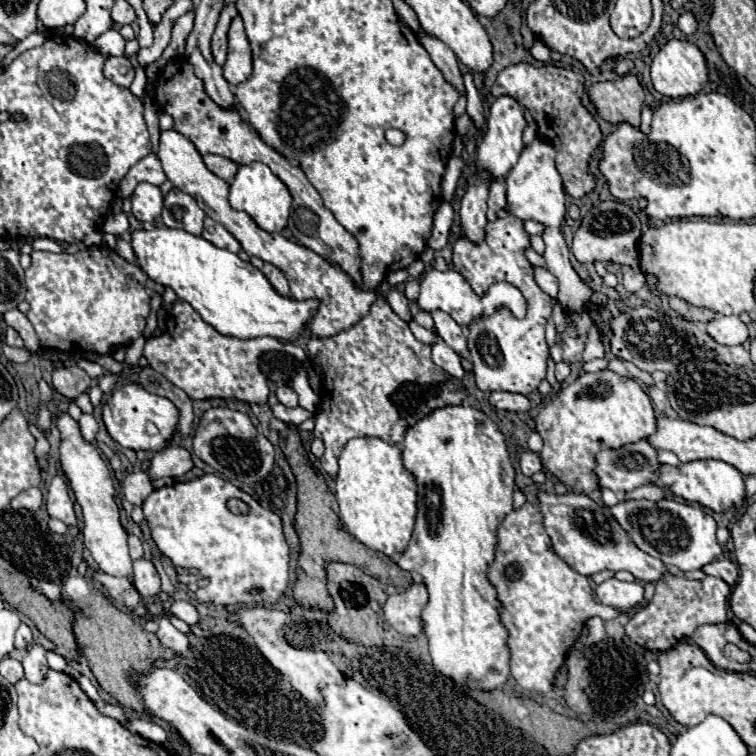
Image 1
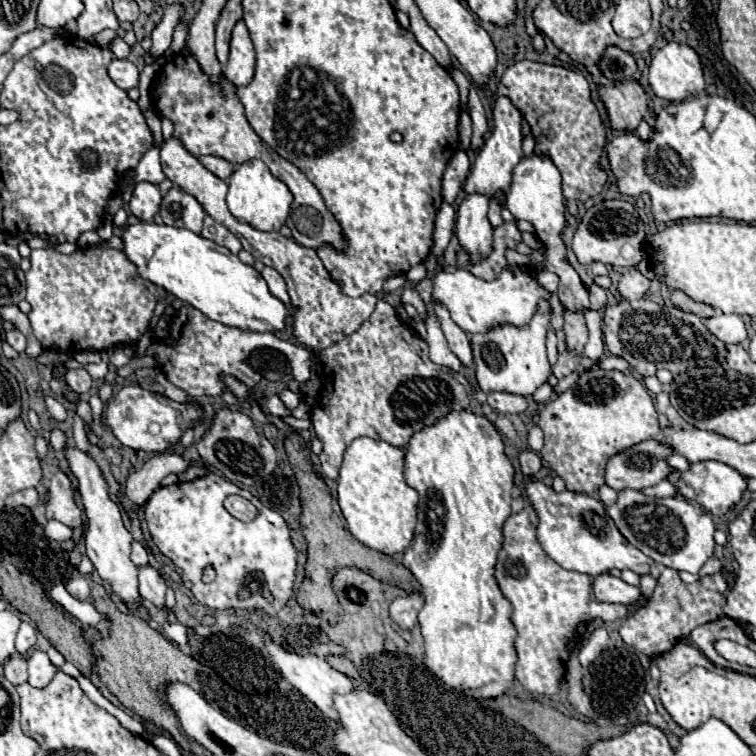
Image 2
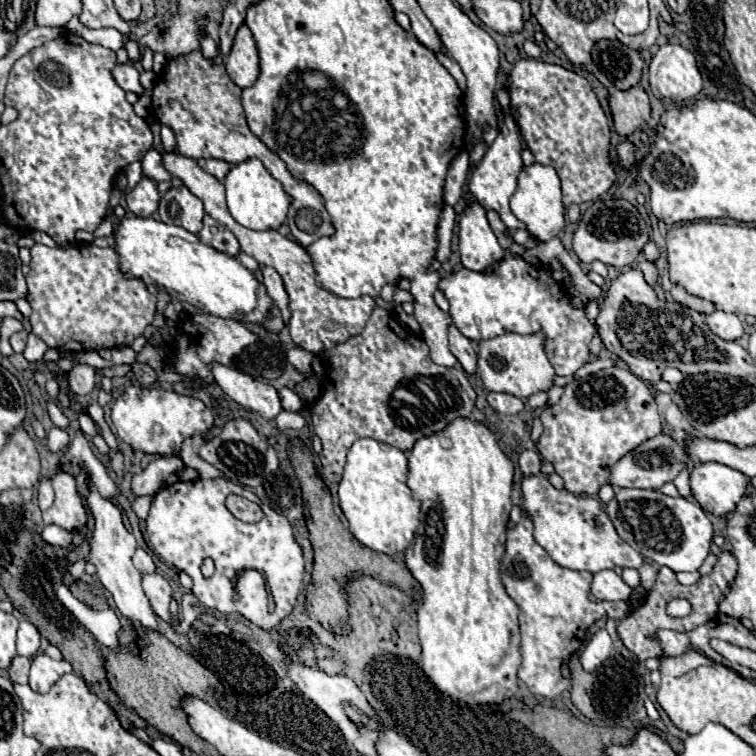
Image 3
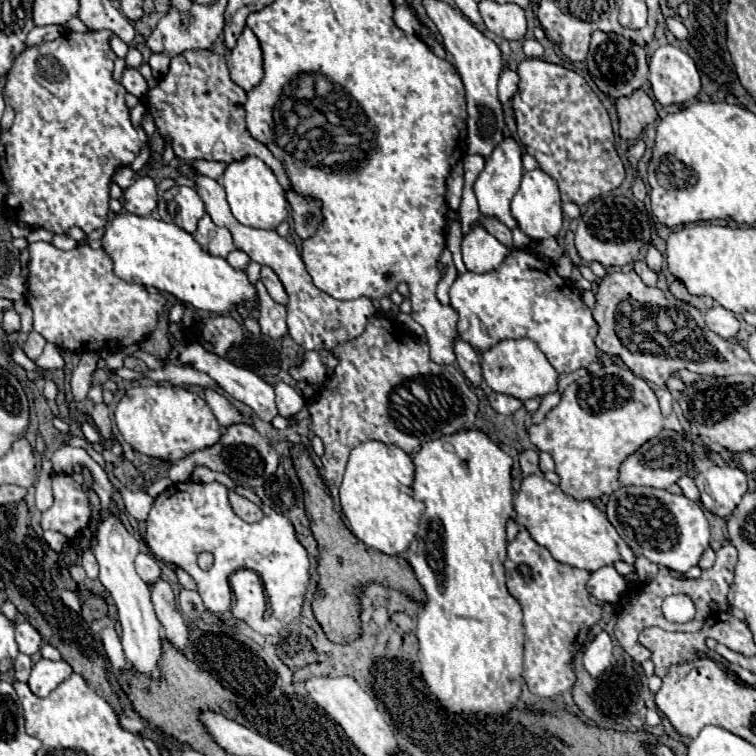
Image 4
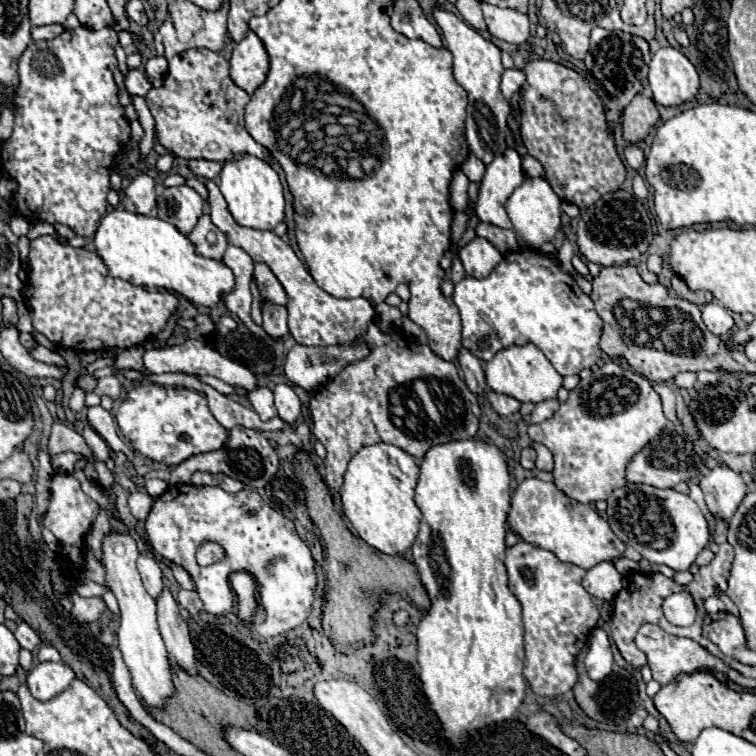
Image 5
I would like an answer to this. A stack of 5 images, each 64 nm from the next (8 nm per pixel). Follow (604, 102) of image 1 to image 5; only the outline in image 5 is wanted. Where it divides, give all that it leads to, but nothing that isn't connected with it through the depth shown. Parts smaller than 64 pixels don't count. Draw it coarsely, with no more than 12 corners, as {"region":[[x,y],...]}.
{"region":[[636,94],[622,116],[624,138],[642,142],[658,124],[652,98]]}

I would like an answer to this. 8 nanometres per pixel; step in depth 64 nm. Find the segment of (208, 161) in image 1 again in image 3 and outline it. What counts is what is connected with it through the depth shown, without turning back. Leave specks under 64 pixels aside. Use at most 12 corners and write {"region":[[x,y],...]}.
{"region":[[198,160],[198,166],[222,180],[230,164],[224,160]]}

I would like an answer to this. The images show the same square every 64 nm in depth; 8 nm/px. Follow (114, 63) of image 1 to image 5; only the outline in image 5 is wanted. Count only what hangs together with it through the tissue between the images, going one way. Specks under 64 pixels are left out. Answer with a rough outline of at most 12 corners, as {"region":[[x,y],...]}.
{"region":[[130,70],[126,88],[134,96],[146,96],[152,88],[144,70]]}

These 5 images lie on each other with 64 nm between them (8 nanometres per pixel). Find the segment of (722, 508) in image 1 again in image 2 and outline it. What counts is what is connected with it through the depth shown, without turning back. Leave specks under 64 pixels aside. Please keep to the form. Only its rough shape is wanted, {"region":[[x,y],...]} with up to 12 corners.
{"region":[[720,462],[668,480],[712,516],[742,500],[746,478]]}

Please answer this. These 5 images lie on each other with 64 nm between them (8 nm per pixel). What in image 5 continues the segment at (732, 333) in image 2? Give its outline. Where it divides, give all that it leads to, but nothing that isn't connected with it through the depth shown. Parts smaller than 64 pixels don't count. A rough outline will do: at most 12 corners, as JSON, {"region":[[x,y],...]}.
{"region":[[716,302],[702,306],[702,320],[716,336],[734,328],[730,312]]}

